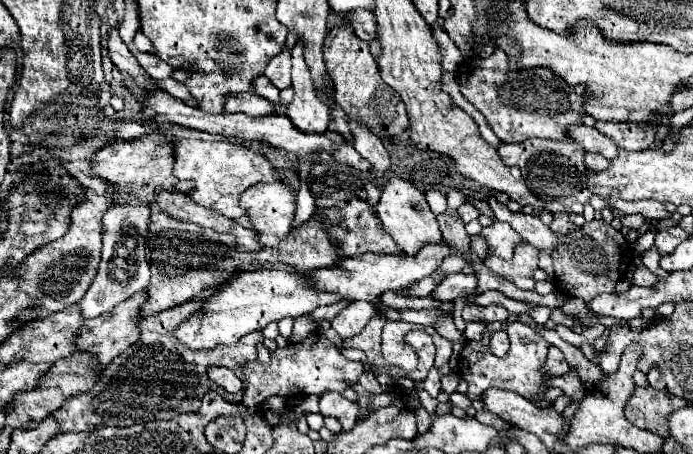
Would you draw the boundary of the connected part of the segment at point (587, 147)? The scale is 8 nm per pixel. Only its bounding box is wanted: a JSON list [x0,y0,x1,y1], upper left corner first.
[567,125,619,159]

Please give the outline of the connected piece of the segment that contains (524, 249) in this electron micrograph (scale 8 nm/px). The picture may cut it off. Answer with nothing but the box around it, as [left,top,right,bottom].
[485,243,539,289]

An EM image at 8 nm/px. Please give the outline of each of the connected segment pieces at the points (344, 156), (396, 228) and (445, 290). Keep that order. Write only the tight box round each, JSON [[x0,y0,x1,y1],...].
[[331,143,369,171],[377,179,443,255],[433,273,477,301]]

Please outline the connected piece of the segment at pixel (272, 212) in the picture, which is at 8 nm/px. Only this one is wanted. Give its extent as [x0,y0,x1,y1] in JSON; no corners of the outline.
[239,183,295,247]

